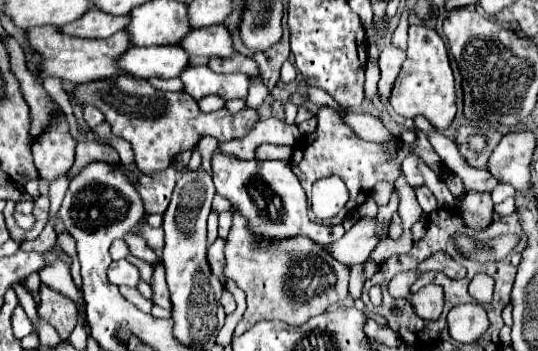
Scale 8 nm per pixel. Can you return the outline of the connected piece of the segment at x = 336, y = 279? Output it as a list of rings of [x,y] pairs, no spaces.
[[[231,211],[231,215],[233,215],[233,227],[225,245],[223,275],[225,279],[235,281],[237,287],[243,289],[247,295],[247,309],[235,329],[235,335],[241,335],[243,331],[251,329],[257,321],[263,321],[263,319],[279,319],[287,325],[299,327],[307,323],[311,317],[321,315],[327,309],[333,309],[349,295],[349,267],[339,265],[335,259],[331,259],[331,255],[327,255],[323,247],[299,237],[299,239],[287,239],[283,243],[269,243],[267,247],[261,247],[259,251],[255,251],[251,247],[251,235],[247,235],[247,229],[243,227],[243,219],[239,219],[235,211]]]

